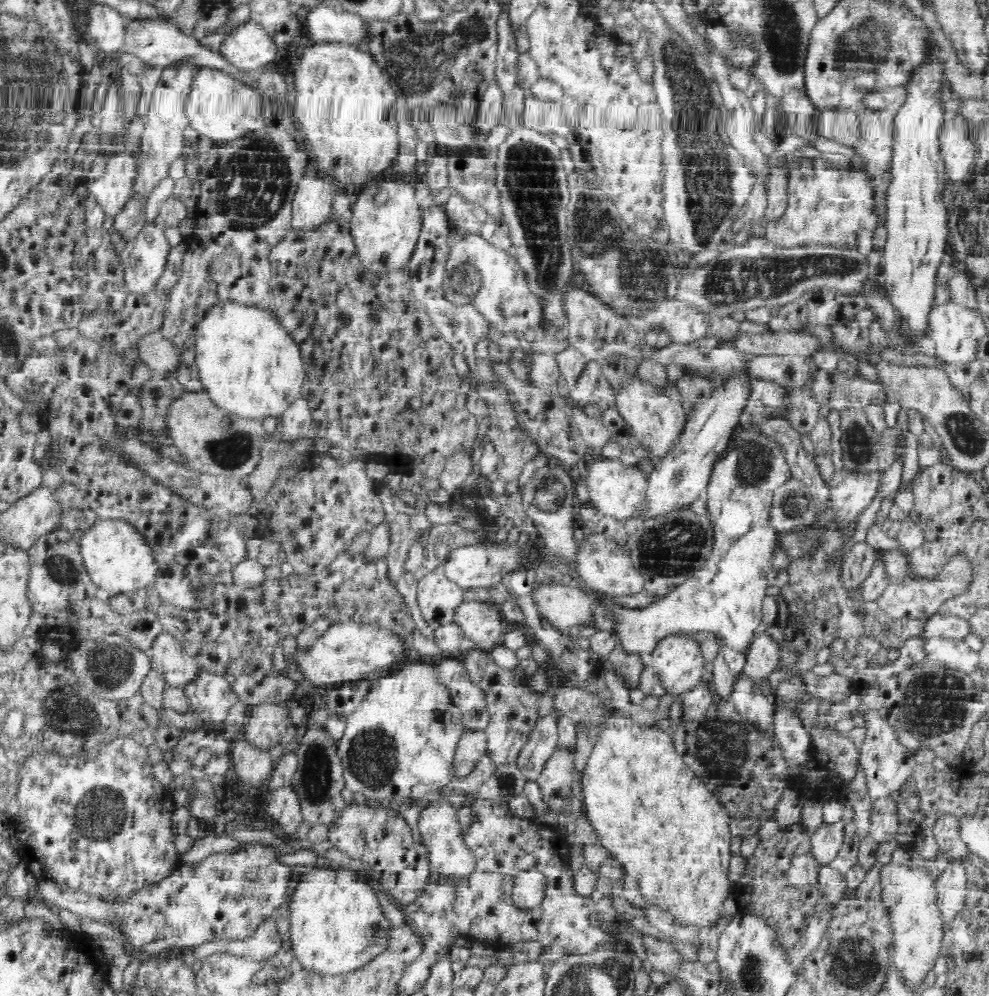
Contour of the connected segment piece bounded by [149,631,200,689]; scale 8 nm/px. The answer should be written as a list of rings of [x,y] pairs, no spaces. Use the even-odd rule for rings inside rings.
[[[163,631],[154,639],[149,651],[151,666],[158,671],[169,686],[183,688],[192,682],[198,673],[199,664],[190,656],[185,648],[170,633]]]

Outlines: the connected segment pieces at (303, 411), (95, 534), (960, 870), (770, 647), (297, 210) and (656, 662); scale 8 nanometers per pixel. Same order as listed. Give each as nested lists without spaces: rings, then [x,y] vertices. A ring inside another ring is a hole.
[[[300,396],[278,417],[276,429],[283,440],[314,439],[312,411],[308,400]]]
[[[98,519],[77,542],[84,568],[92,578],[92,582],[104,590],[100,592],[100,596],[104,598],[109,599],[117,594],[147,588],[158,572],[156,560],[152,557],[152,549],[145,543],[145,539],[124,520]]]
[[[960,860],[948,863],[948,868],[936,878],[937,905],[942,910],[942,918],[951,921],[967,900],[967,869]]]
[[[763,629],[756,632],[754,639],[746,648],[743,672],[764,687],[779,668],[779,646]]]
[[[304,176],[292,198],[291,228],[314,229],[332,218],[334,185],[326,176]]]
[[[668,634],[658,640],[652,654],[652,666],[671,695],[692,690],[704,683],[702,670],[706,660],[692,634]]]

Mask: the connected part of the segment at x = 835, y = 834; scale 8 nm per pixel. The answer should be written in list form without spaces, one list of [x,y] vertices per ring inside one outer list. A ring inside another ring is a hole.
[[[844,817],[840,822],[832,824],[822,822],[811,835],[811,851],[819,862],[822,862],[822,866],[828,865],[828,862],[833,862],[836,854],[840,852],[843,845],[847,819],[847,817]]]

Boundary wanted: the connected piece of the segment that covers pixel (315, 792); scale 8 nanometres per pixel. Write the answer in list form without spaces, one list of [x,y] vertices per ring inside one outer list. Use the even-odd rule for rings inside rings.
[[[310,720],[303,729],[304,732],[300,735],[300,748],[297,750],[298,768],[290,786],[300,801],[302,820],[312,825],[329,825],[335,823],[347,807],[342,797],[345,782],[342,776],[342,763],[336,753],[337,742],[330,738],[324,727],[315,724],[313,720]]]

